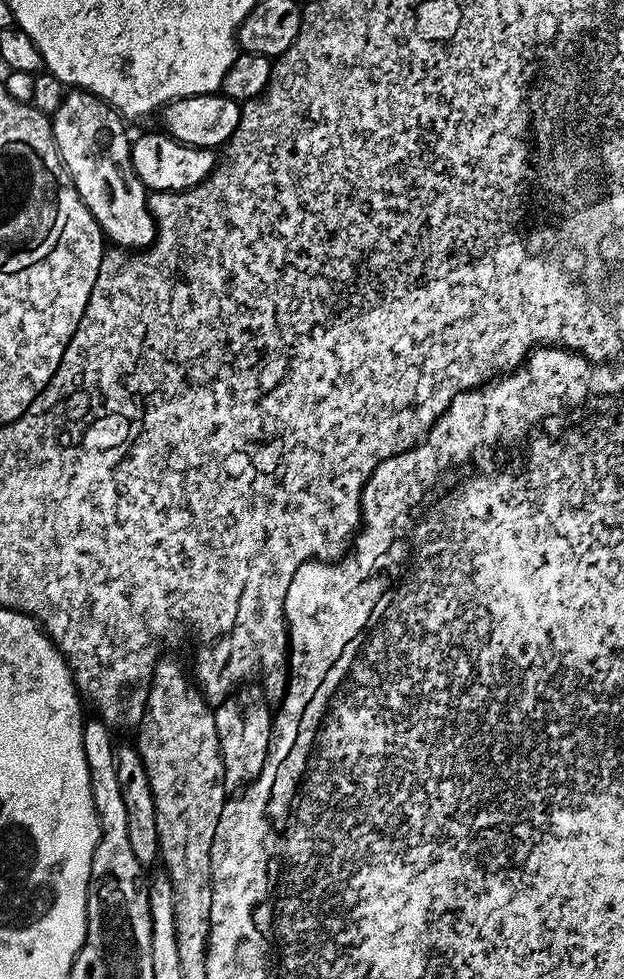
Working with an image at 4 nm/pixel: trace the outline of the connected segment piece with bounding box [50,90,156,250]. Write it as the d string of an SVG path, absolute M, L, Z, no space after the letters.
M79 90L65 91L64 101L51 113L52 133L64 169L70 174L82 202L98 222L109 241L120 250L147 250L156 241L156 222L148 208L149 193L132 165L132 140L124 129L125 117L115 112L104 100Z

